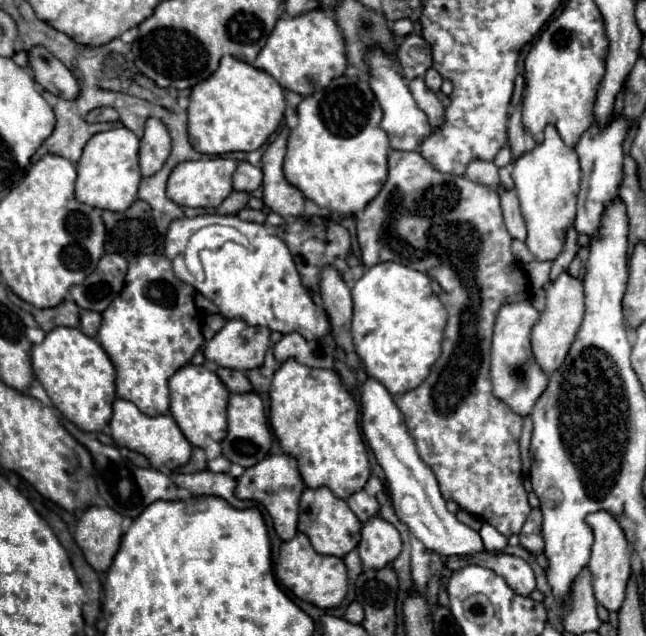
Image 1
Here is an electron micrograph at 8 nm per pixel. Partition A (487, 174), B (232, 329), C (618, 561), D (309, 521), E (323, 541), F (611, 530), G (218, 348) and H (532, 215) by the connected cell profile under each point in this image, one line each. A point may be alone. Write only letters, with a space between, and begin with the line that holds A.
A
B G
C F
D E
H

